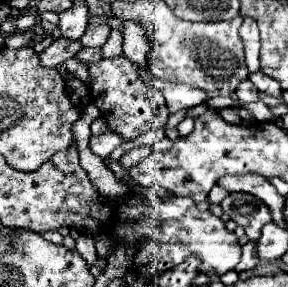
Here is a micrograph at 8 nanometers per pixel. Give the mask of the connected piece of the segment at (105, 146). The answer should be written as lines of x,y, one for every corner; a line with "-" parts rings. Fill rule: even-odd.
111,132
111,134
101,134
101,136
91,136
89,148
93,150
93,154
97,154
99,158
105,160
123,142
125,142
123,136
117,136
117,132

